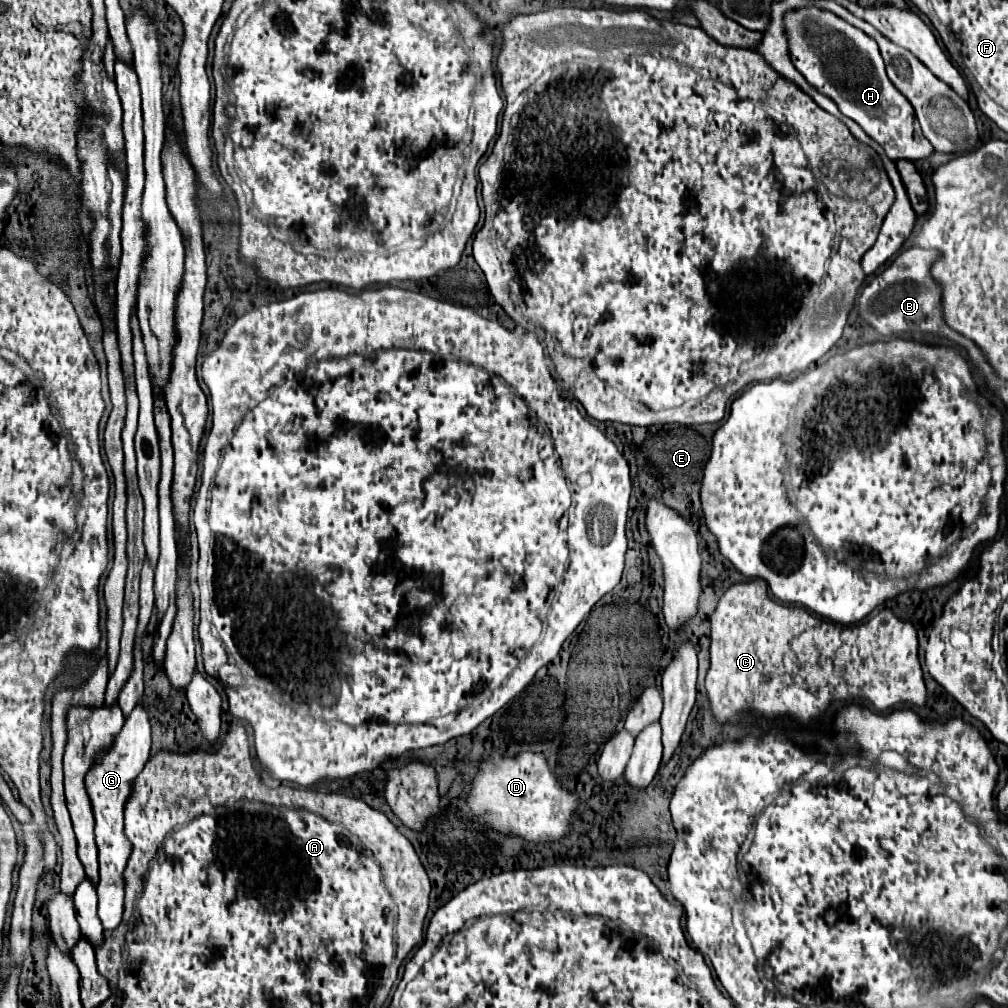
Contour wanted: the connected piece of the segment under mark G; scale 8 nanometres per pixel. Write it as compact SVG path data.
M138 705L126 719L112 747L104 755L98 755L96 765L86 775L86 789L96 817L96 845L100 859L100 883L96 891L98 891L98 917L104 929L116 929L122 921L124 887L126 887L124 867L128 863L128 855L132 853L132 843L128 843L128 837L124 835L124 805L132 793L132 783L136 775L140 775L140 771L144 769L148 757L150 757L150 723L146 709Z

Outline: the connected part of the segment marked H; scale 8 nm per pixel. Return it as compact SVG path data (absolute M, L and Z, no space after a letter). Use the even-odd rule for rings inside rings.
M816 7L792 11L786 15L784 23L796 69L818 91L832 97L846 117L854 119L872 139L876 139L892 161L922 161L934 153L920 125L916 125L912 105L888 79L874 39L834 13Z

